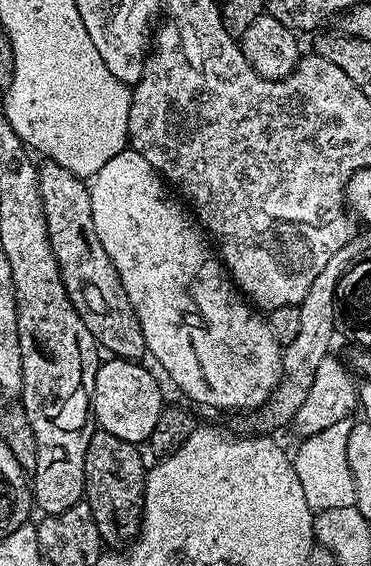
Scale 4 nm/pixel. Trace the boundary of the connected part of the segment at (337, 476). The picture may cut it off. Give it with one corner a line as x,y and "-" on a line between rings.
351,420
334,423
334,427
326,427
326,431
318,431
312,437
303,438
296,454
291,454
292,472
300,484
300,493
306,495
309,510
355,505
354,479
350,475
350,463
346,459
346,439
352,426

